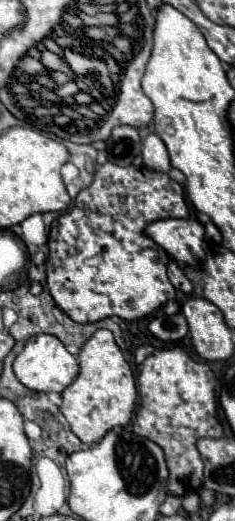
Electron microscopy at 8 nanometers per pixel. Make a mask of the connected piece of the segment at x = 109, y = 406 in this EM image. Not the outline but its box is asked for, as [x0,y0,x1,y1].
[61,330,137,444]

